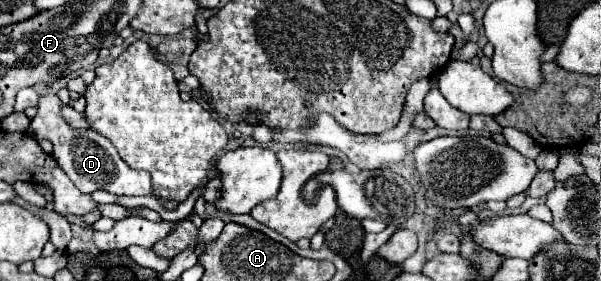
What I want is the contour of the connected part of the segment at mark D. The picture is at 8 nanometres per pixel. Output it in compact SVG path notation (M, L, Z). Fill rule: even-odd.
M43 94L39 98L37 104L37 114L31 120L31 136L33 138L47 138L53 144L53 156L57 160L57 164L63 168L63 172L71 178L71 182L85 194L91 194L95 190L105 190L111 194L125 194L125 196L155 196L153 192L153 184L151 184L151 176L145 170L135 170L131 166L127 166L113 142L109 142L107 136L101 136L95 130L87 130L87 132L75 132L75 128L71 128L63 114L61 114L63 102L59 100L57 94Z

